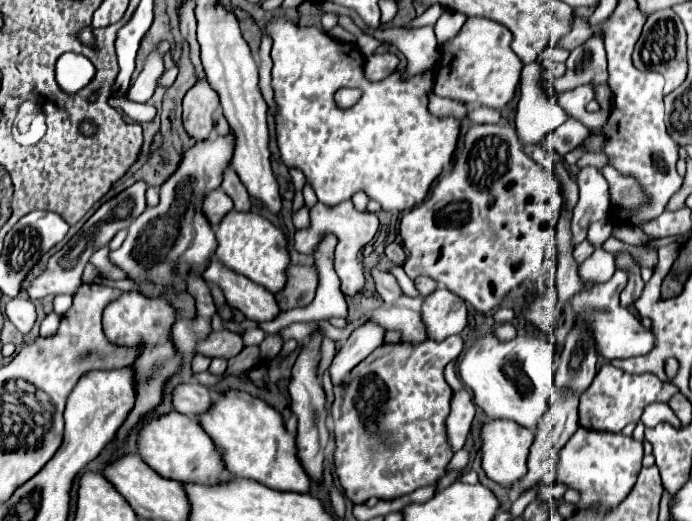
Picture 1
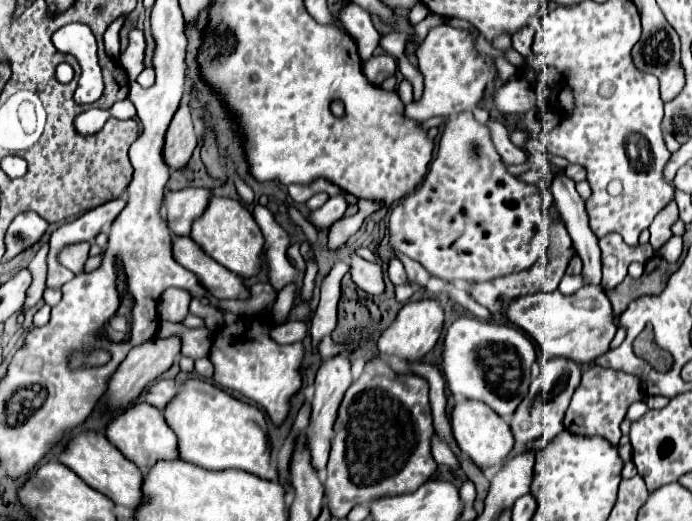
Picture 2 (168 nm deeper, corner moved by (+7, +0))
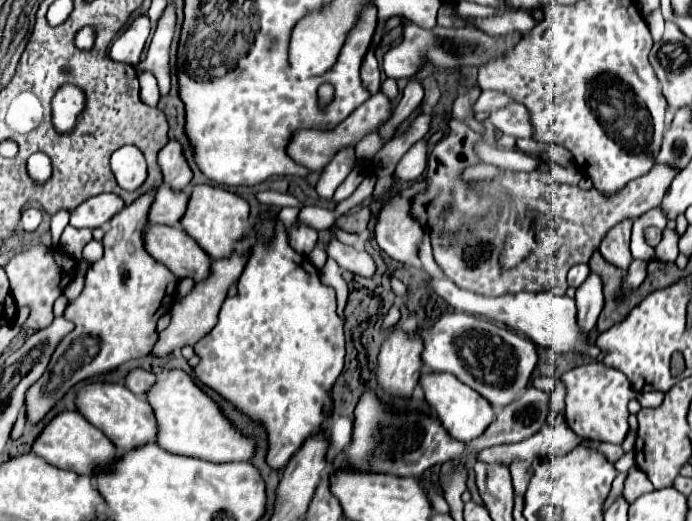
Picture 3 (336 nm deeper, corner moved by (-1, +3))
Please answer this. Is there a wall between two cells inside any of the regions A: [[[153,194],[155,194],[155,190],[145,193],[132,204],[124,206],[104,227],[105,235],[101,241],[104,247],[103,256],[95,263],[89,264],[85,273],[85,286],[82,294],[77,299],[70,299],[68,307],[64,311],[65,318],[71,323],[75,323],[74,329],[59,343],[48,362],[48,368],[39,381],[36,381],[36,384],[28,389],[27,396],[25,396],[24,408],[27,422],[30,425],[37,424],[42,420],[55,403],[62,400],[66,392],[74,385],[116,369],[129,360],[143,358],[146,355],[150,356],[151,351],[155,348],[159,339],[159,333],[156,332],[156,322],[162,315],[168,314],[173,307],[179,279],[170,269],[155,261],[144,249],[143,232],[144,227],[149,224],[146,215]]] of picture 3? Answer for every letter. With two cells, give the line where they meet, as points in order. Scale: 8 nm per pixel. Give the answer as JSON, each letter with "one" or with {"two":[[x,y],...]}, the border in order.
{"A":"one"}

